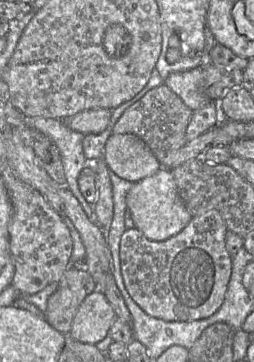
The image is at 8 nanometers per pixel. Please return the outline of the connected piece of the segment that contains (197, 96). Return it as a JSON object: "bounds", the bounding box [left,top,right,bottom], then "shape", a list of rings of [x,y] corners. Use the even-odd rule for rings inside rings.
{"bounds":[164,66,213,111],"shape":[[[198,66],[188,71],[173,72],[164,80],[164,84],[192,111],[213,102],[203,92],[202,70],[203,66]]]}

